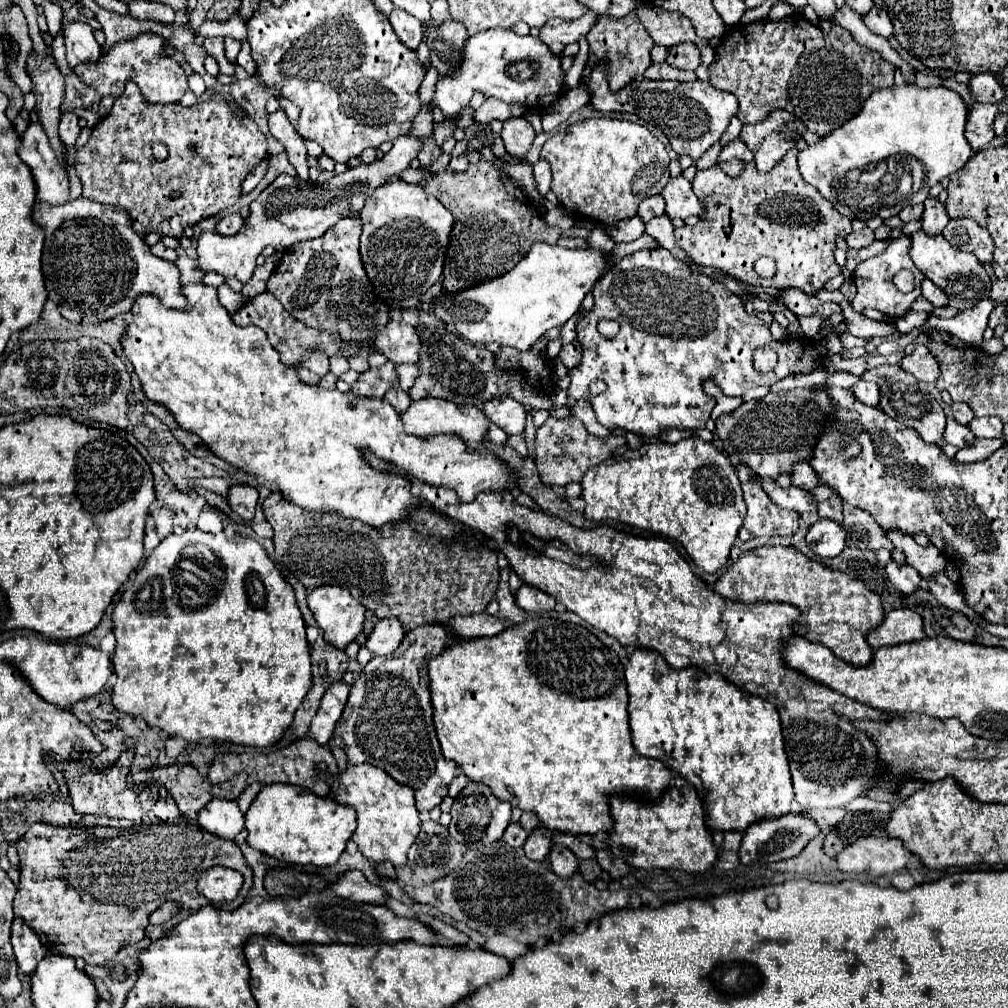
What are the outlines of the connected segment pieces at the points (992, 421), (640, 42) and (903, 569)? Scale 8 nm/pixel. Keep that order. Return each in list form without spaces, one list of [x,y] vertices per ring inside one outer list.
[[[974,418],[968,428],[976,438],[1000,438],[1002,436],[1002,422],[998,418]]]
[[[630,12],[622,18],[614,18],[614,16],[600,16],[598,22],[594,24],[594,28],[586,34],[586,40],[590,44],[590,54],[588,54],[588,64],[584,74],[590,72],[592,64],[602,60],[604,56],[610,62],[610,88],[622,88],[624,84],[628,84],[634,78],[644,76],[644,70],[648,68],[650,60],[650,50],[654,46],[654,40],[648,36],[646,28],[640,24],[640,18],[636,12]]]
[[[894,560],[886,564],[886,574],[888,574],[892,586],[896,590],[900,590],[902,594],[914,594],[918,590],[918,586],[920,586],[920,580],[922,580],[912,566],[898,564]]]

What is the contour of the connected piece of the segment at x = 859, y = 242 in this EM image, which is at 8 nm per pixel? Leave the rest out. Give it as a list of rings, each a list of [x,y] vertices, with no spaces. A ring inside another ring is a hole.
[[[864,228],[864,230],[860,230],[860,232],[852,232],[852,234],[846,238],[848,246],[850,246],[850,248],[856,248],[856,250],[870,246],[874,240],[876,240],[876,238],[874,238],[874,230],[870,230],[870,228]]]

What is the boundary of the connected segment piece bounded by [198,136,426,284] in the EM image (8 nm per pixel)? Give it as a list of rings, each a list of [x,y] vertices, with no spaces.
[[[398,136],[394,140],[394,146],[388,154],[384,154],[384,158],[374,160],[372,164],[360,164],[354,168],[348,168],[344,174],[334,176],[328,184],[324,186],[310,186],[310,182],[300,180],[298,176],[290,176],[290,174],[280,174],[252,204],[250,204],[250,218],[246,220],[244,232],[238,232],[236,236],[220,236],[218,232],[202,232],[202,236],[198,238],[198,268],[204,272],[220,272],[224,278],[236,278],[242,284],[246,284],[256,268],[256,258],[260,256],[260,252],[266,246],[272,246],[274,250],[284,250],[300,240],[310,240],[316,236],[322,236],[332,224],[336,224],[336,220],[348,216],[350,212],[360,212],[364,202],[372,196],[372,192],[380,186],[386,184],[390,178],[398,178],[400,172],[404,172],[406,168],[410,168],[410,162],[418,156],[420,148],[424,146],[426,136],[414,138],[414,136]]]

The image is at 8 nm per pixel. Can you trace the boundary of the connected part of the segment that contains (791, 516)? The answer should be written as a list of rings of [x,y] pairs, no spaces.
[[[742,482],[748,514],[744,528],[752,536],[792,536],[798,530],[798,512],[780,508],[758,482]]]

